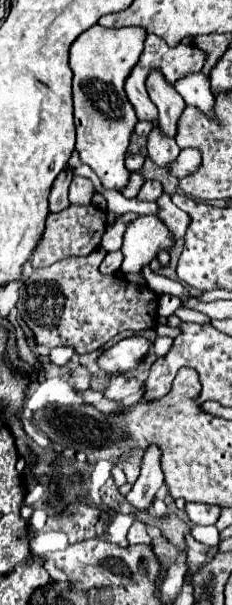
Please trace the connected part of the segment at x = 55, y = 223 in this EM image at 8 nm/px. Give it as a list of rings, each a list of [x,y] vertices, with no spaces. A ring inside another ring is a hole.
[[[89,204],[89,206],[69,206],[63,212],[49,214],[47,228],[41,238],[41,244],[37,246],[33,254],[33,268],[45,268],[51,266],[57,260],[63,260],[67,256],[89,256],[93,250],[99,248],[101,238],[107,228],[107,214],[105,210]]]

